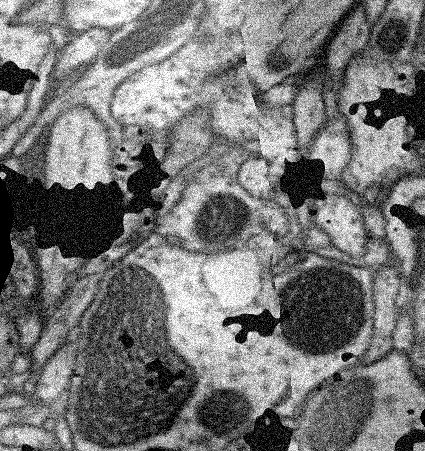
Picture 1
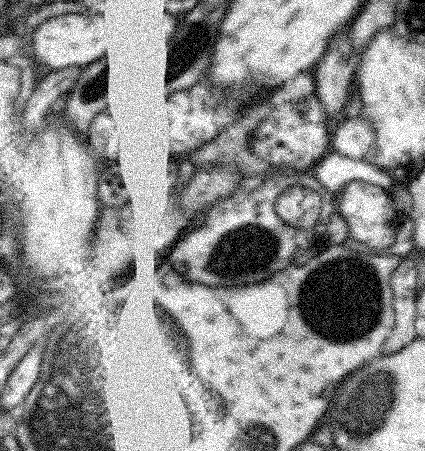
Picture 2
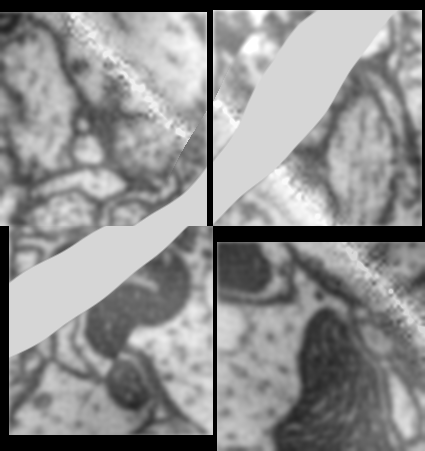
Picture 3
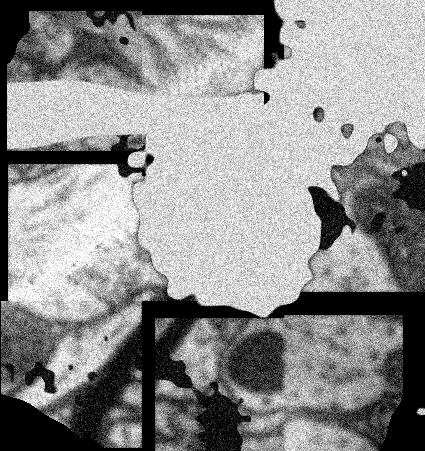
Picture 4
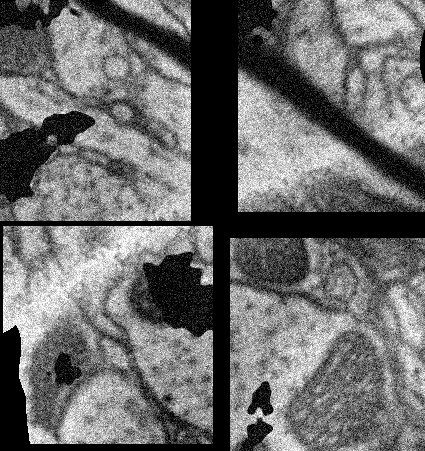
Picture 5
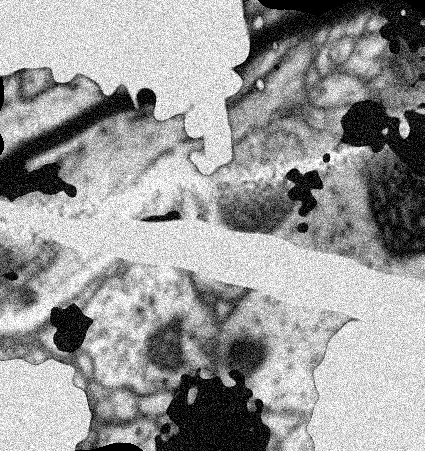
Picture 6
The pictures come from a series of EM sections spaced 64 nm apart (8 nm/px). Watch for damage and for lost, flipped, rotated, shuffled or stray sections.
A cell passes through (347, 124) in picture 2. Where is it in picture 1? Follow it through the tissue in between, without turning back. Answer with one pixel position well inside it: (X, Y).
(330, 151)

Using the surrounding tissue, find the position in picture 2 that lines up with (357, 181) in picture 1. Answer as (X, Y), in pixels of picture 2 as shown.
(390, 167)

